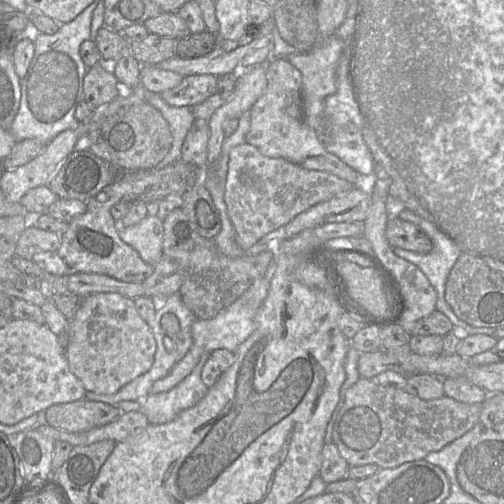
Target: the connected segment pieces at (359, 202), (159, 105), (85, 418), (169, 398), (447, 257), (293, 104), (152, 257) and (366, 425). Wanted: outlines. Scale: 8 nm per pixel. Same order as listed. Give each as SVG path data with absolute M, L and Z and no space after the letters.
M360 188L320 202L295 216L287 224L264 235L257 243L266 243L274 254L276 246L306 230L330 222L363 222L371 204L371 195Z
M143 88L144 100L158 109L167 121L171 135L172 144L167 155L154 167L163 168L179 159L181 159L181 149L188 131L195 123L193 115L193 106L175 107L166 103L160 96L160 93L155 93Z
M84 398L74 402L56 404L51 406L46 410L46 419L48 424L54 428L66 430L69 432L82 432L108 424L118 418L121 413L128 412L120 412L120 410L114 405L110 405L104 402L89 401Z
M204 353L192 372L171 390L153 395L150 394L142 400L141 412L147 416L150 424L168 423L175 419L182 411L193 407L204 398L208 392L208 387L201 379L201 372L210 354Z
M421 222L419 228L422 229L432 240L433 243L432 249L428 253L417 253L399 247L392 247L392 250L395 253L395 255L415 264L426 275L426 277L428 278L428 280L430 281L430 283L432 284L437 293L436 310L445 314L453 324L453 327L462 328L468 334L481 333L493 336L494 331L499 327L471 326L470 324L458 318L456 314L453 312L450 305L445 300L445 287L447 278L449 276L452 267L458 260L460 254L462 253L461 248L437 226L432 227L431 225L425 222Z
M286 59L266 63L267 84L263 94L249 110L250 128L245 143L256 147L263 155L282 158L305 169L324 171L362 186L362 175L326 150L317 133L303 116L301 73Z
M147 215L138 224L125 227L117 222L121 239L133 247L143 261L155 265L163 256L163 221L156 215Z
M360 377L345 394L344 405L334 422L333 443L349 467L375 464L380 468L396 468L403 463L424 459L430 452L436 452L471 430L478 422L482 403L466 404L443 396L422 400L416 395L395 387L382 386L371 379Z

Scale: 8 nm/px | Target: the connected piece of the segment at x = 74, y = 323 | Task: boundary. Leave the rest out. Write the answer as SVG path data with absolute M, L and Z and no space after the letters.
M95 293L84 297L69 322L66 357L70 370L87 391L118 392L150 369L155 353L154 335L137 312L134 299L119 293Z

